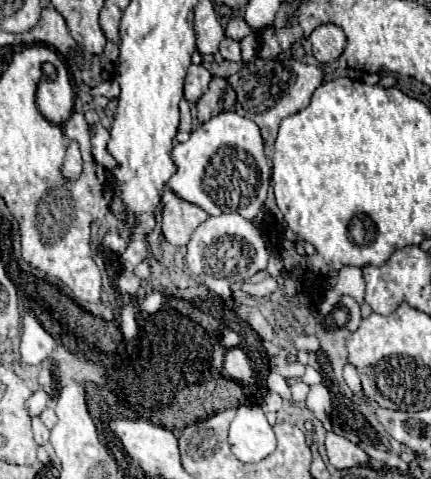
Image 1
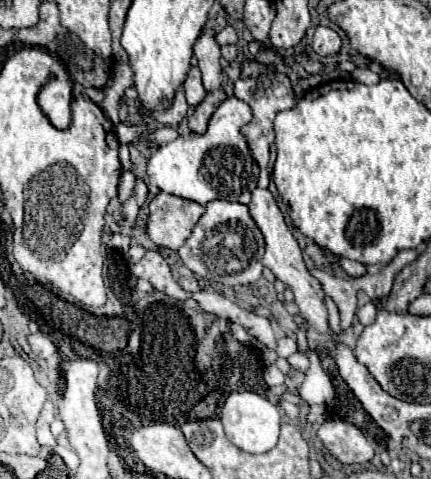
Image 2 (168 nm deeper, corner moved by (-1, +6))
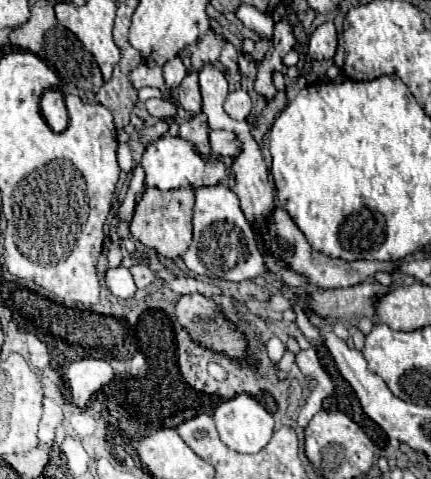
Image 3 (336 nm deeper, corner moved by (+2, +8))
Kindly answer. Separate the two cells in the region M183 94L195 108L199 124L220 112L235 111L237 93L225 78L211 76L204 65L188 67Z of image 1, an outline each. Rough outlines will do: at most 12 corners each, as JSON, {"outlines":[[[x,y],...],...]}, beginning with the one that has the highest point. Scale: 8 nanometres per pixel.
{"outlines":[[[191,64],[184,83],[184,99],[192,105],[209,88],[211,73]],[[212,77],[193,104],[199,124],[235,111],[237,93],[225,78]]]}

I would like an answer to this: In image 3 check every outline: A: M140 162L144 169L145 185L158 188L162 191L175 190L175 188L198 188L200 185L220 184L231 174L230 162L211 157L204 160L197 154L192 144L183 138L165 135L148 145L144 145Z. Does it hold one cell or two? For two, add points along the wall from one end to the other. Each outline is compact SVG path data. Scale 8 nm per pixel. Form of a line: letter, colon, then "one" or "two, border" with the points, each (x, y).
A: one

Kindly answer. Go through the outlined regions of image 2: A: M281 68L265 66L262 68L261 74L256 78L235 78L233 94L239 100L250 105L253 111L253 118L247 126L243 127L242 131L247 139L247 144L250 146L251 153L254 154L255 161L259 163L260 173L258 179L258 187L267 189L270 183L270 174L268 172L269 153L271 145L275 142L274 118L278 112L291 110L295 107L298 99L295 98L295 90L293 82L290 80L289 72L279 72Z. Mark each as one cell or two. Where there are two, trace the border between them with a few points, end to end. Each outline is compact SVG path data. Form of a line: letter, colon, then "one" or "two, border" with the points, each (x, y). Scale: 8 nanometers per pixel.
A: one

